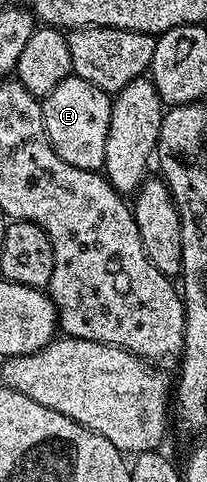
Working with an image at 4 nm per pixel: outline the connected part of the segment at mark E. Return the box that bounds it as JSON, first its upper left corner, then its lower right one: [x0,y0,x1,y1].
[42,75,112,170]

